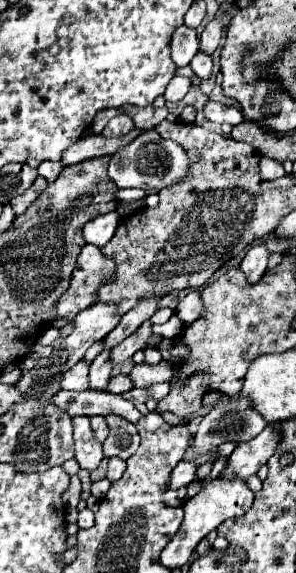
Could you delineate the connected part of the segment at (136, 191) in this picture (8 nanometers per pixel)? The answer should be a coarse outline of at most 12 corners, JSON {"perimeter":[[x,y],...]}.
{"perimeter":[[140,188],[121,189],[117,199],[121,203],[131,203],[145,197]]}

